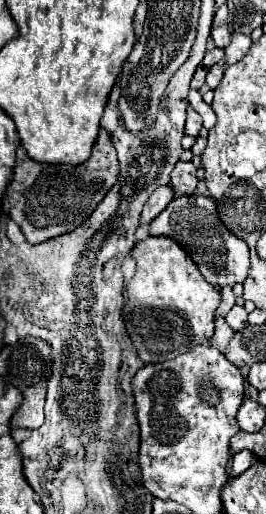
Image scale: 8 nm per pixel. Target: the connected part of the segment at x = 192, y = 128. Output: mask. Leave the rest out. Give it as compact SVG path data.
M189 107L189 109L187 109L187 125L185 125L185 133L197 137L199 131L201 131L201 127L203 127L203 125L201 125L201 115L199 115L193 107Z

